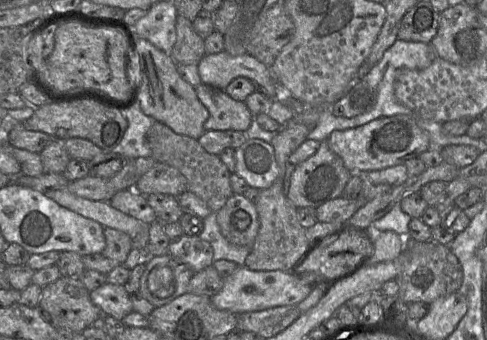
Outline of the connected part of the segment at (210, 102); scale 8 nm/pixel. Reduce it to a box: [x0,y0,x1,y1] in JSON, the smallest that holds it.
[195,83,254,132]

